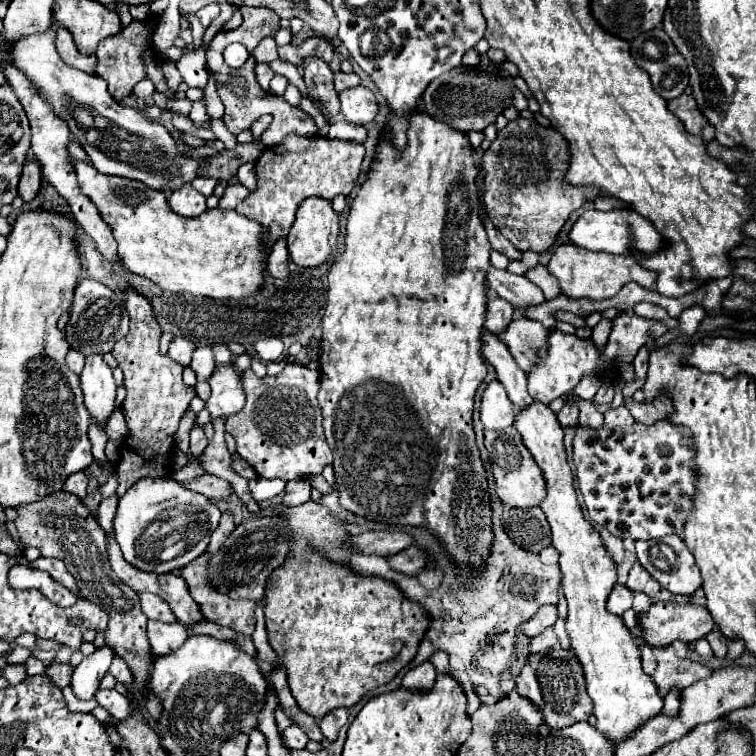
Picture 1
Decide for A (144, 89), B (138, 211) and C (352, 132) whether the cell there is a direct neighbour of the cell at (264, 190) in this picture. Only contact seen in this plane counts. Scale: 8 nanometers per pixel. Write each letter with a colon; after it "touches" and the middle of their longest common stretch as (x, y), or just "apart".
A: apart
B: touches (257, 224)
C: touches (344, 139)

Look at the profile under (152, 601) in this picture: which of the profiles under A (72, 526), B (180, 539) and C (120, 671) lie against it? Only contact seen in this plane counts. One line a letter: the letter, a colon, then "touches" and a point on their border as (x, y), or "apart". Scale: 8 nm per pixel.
A: touches (140, 607)
B: apart
C: apart

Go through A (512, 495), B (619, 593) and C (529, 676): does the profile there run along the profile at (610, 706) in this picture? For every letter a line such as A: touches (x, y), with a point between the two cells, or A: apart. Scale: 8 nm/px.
A: touches (534, 461)
B: touches (606, 602)
C: apart

